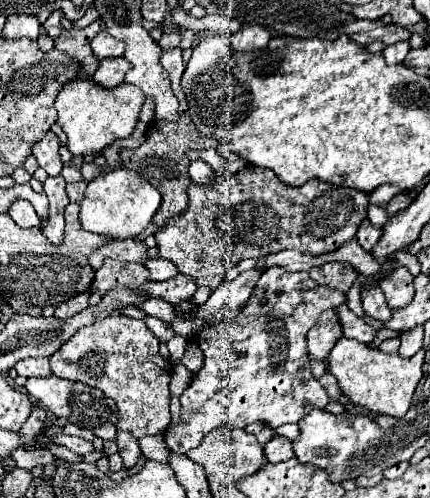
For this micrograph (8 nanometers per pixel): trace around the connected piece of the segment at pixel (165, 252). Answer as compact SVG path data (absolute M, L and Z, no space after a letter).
M244 165L244 169L240 169L240 171L236 171L236 173L214 171L212 183L208 183L208 185L198 185L198 183L192 181L192 183L188 185L188 207L186 207L184 215L172 217L170 221L166 221L164 227L160 227L160 229L154 233L156 247L158 247L158 255L160 255L162 259L172 261L172 263L176 265L178 273L182 273L182 275L186 275L186 277L192 277L192 279L198 283L198 287L204 285L204 287L208 287L210 291L214 291L216 287L220 287L222 283L228 281L228 279L226 279L226 271L232 269L234 265L236 265L240 271L240 265L242 265L244 261L248 261L248 257L254 257L254 261L257 263L256 259L266 257L266 255L270 255L270 253L278 253L278 251L284 251L284 249L298 249L298 227L302 227L302 211L306 211L306 207L310 207L310 199L314 199L314 195L318 195L318 191L330 191L330 187L334 187L334 183L326 183L326 181L320 181L320 179L310 179L310 181L304 183L302 187L290 187L290 185L278 181L272 171L266 171L266 169L254 167L254 165Z

